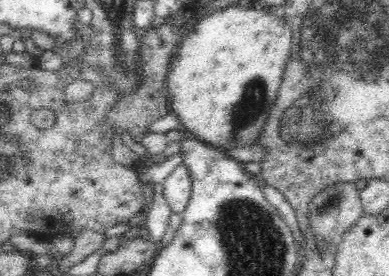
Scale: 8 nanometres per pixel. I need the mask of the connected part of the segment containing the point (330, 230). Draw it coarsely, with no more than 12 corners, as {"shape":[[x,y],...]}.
{"shape":[[335,182],[310,203],[311,236],[319,251],[363,216],[353,182]]}

